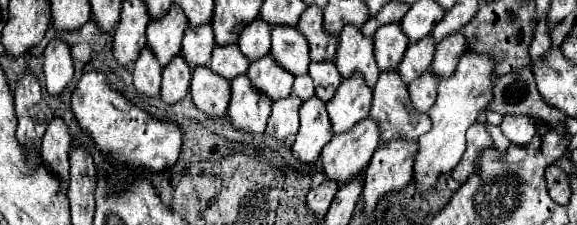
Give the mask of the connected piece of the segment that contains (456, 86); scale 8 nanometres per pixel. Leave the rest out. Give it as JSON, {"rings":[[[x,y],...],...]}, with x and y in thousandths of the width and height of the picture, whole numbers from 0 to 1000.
{"rings":[[[804,236],[787,333],[773,351],[773,369],[759,378],[756,458],[745,476],[742,511],[749,529],[749,573],[721,618],[724,680],[718,707],[718,787],[714,822],[721,858],[738,858],[756,831],[766,760],[783,760],[787,733],[801,707],[808,671],[808,573],[825,538],[828,502],[853,440],[853,262],[828,236]]]}

